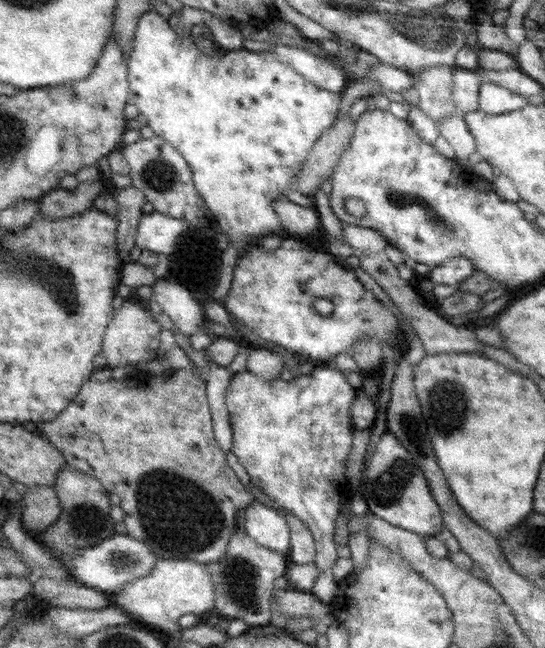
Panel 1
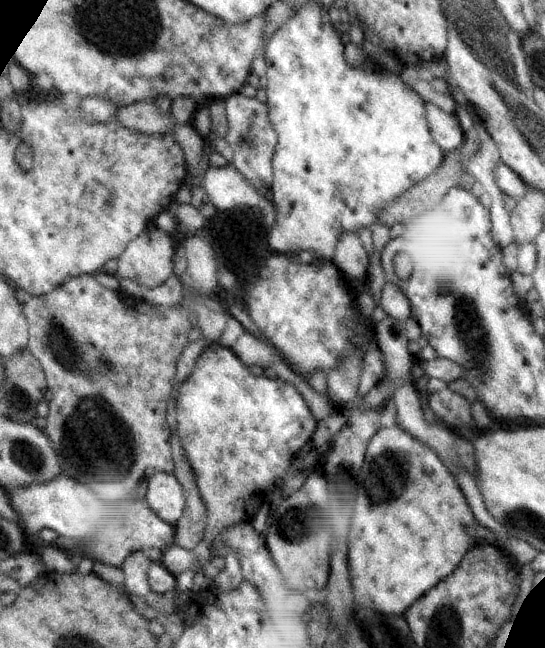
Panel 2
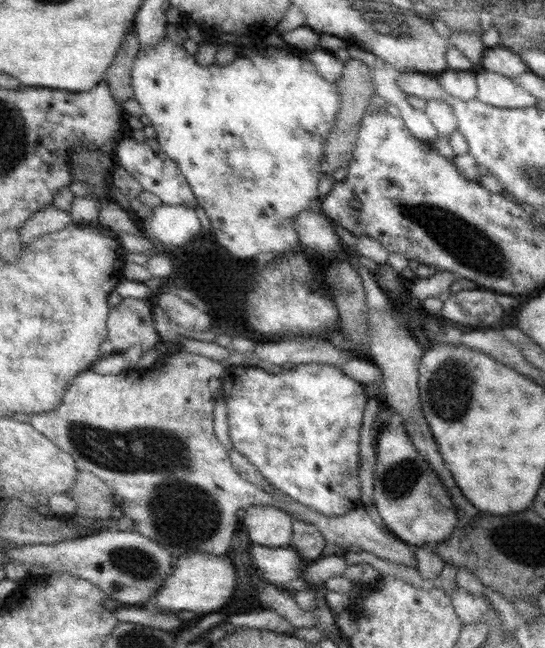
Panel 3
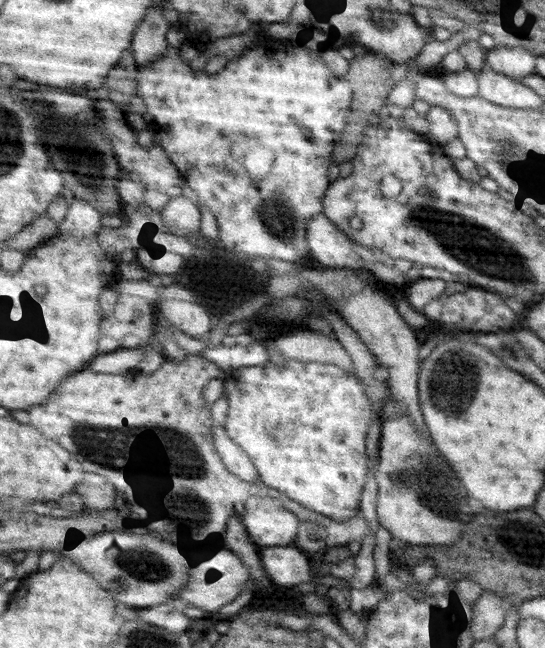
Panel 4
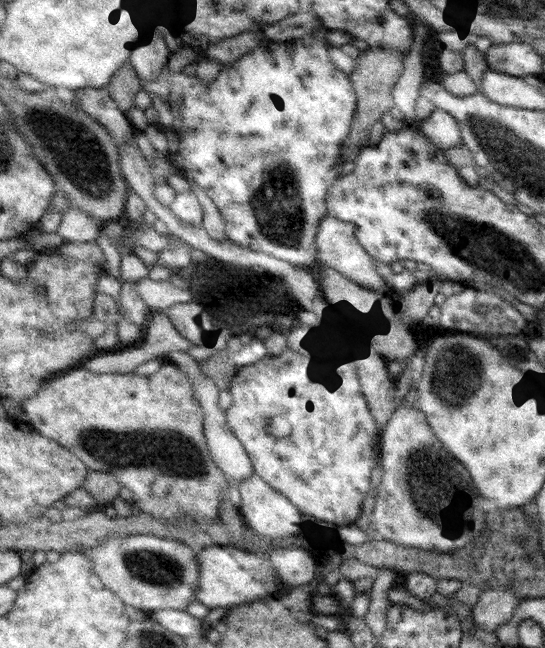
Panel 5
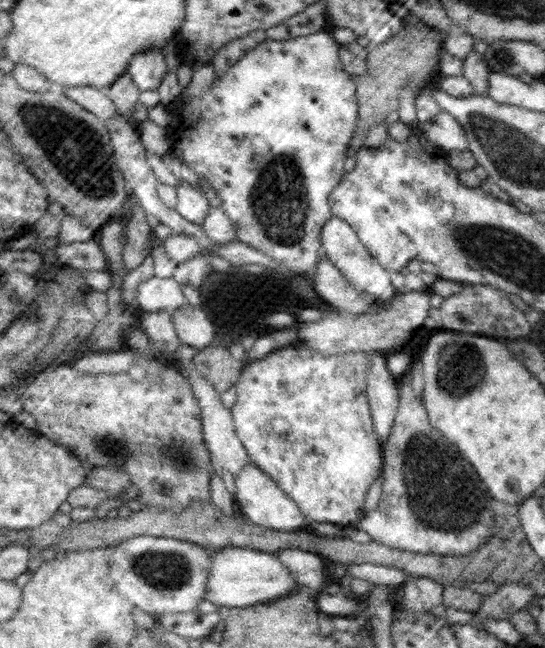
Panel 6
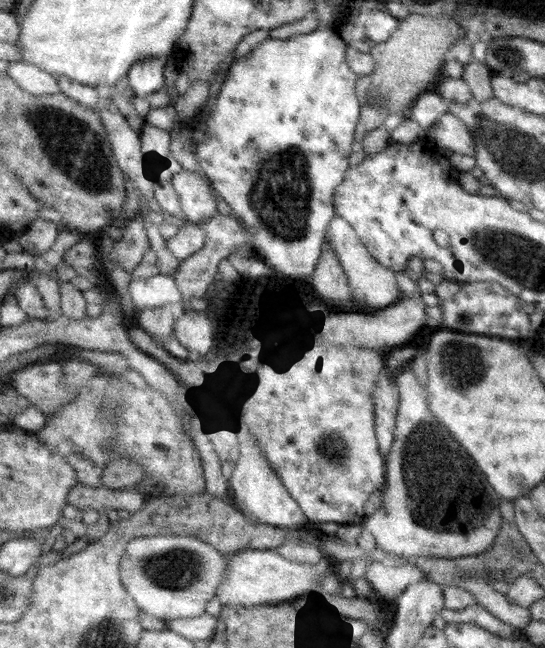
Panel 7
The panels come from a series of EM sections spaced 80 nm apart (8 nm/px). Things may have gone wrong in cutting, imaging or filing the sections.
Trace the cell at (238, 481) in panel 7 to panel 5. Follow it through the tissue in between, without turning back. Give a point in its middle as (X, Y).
(272, 515)

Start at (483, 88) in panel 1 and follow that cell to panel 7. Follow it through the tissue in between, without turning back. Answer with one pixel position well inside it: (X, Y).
(536, 97)

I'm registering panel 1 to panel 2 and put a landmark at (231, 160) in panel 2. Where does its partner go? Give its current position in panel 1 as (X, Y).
(154, 203)

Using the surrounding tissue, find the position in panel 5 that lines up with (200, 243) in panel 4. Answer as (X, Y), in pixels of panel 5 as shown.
(200, 243)

